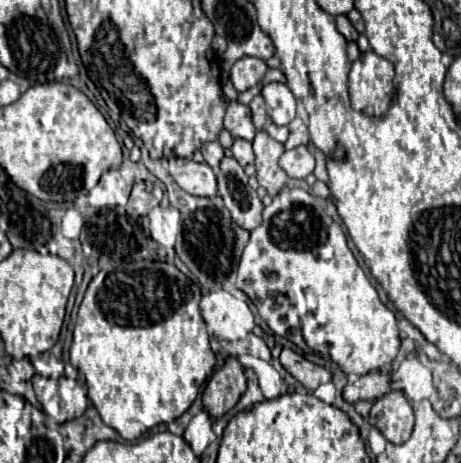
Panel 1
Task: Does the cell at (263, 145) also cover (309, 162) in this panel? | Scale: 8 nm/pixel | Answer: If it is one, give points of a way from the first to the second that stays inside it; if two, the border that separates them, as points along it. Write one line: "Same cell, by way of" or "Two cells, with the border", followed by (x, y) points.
Two cells, with the border (286, 151), (283, 153), (283, 155), (281, 155), (281, 158), (279, 159), (279, 165), (285, 170), (285, 173), (287, 173), (287, 175), (290, 178)

